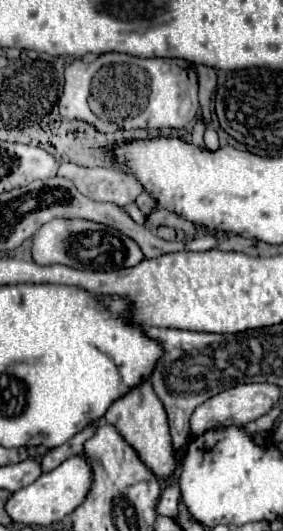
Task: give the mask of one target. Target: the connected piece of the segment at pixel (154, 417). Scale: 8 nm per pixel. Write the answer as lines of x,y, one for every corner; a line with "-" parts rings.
144,378
130,392
126,392
118,400
114,400
114,404
106,410
104,418
110,424
114,424
118,428
118,432
122,432
126,442
136,448
142,462
148,468
152,468
152,472
158,478
172,476
172,472
176,468
176,460
174,460
174,454
172,454
174,448
172,448
172,440
170,440
170,430
168,430
168,424
166,424
166,412
162,408
162,402
158,400
158,396
154,396
154,390
150,388
150,380

